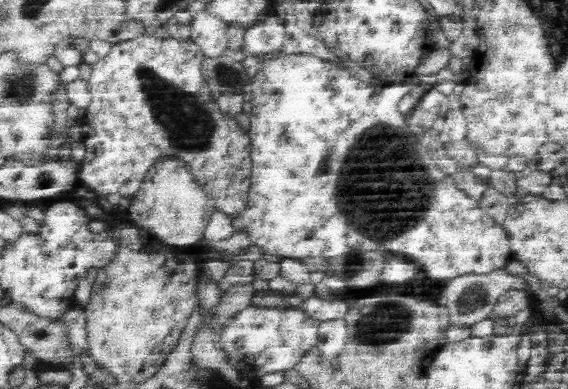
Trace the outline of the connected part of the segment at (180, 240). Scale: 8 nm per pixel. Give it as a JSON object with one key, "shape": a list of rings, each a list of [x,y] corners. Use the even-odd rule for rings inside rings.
{"shape":[[[177,157],[158,159],[145,173],[141,186],[131,200],[128,209],[128,215],[132,217],[130,221],[138,227],[150,229],[158,241],[172,247],[188,247],[202,241],[207,223],[214,213],[213,202],[206,190],[194,179],[188,165]]]}

